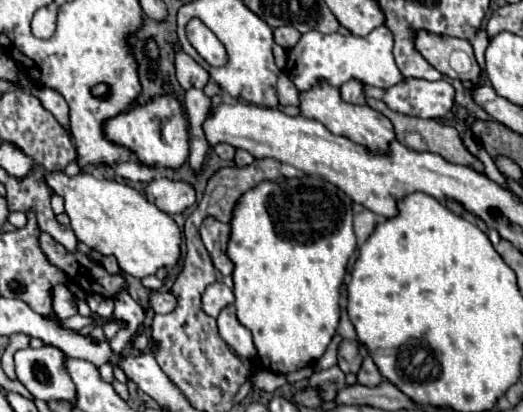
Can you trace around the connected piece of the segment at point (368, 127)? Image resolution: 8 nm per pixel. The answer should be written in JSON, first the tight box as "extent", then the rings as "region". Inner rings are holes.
{"extent":[300,81,394,153],"region":[[[318,81],[308,91],[300,91],[300,113],[304,117],[310,117],[310,119],[316,119],[316,121],[324,123],[330,133],[342,135],[342,137],[346,137],[354,143],[360,143],[360,145],[368,147],[368,151],[372,151],[372,153],[386,151],[388,143],[394,139],[394,127],[382,113],[370,109],[368,105],[348,105],[348,103],[344,103],[342,97],[340,97],[340,91],[332,85],[328,85],[326,81]]]}

